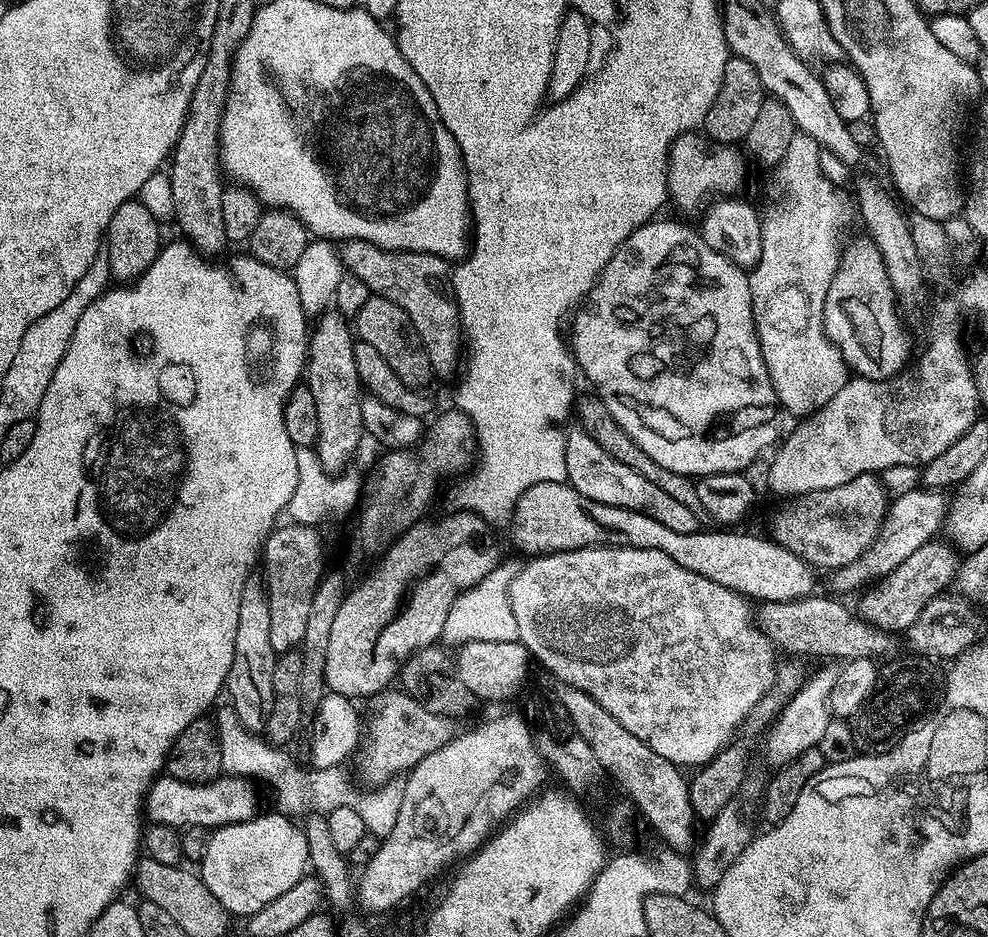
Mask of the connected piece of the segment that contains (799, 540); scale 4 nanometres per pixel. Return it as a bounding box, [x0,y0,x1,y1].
[770,472,889,570]

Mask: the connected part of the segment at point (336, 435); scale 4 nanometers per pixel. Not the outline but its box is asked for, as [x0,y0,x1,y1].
[306,310,365,474]

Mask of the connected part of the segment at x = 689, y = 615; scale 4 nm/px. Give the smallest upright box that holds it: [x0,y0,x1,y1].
[507,546,778,766]

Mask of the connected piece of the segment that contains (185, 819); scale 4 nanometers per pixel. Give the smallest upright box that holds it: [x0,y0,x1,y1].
[146,774,258,830]

